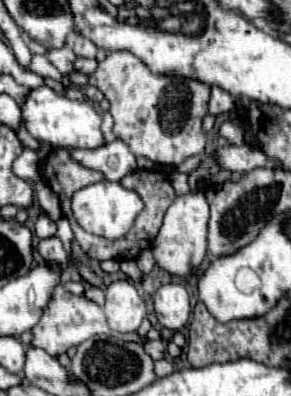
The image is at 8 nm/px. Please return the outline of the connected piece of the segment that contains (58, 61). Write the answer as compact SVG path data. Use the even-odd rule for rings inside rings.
M63 46L63 48L59 48L59 50L49 50L47 52L47 58L49 58L49 62L61 72L61 74L71 74L71 72L75 72L75 54L73 54L73 50L69 48L69 46Z

